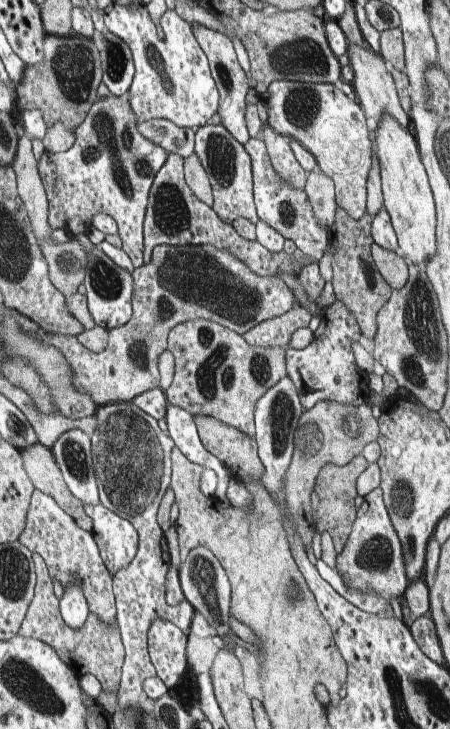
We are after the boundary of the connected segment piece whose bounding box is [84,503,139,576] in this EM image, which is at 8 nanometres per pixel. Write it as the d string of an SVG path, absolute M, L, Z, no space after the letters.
M102 503L84 506L84 512L92 519L92 533L109 573L116 576L116 572L128 566L136 556L137 530L128 519Z

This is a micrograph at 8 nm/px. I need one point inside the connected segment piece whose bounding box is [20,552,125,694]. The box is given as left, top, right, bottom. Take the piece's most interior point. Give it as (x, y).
(97, 652)

